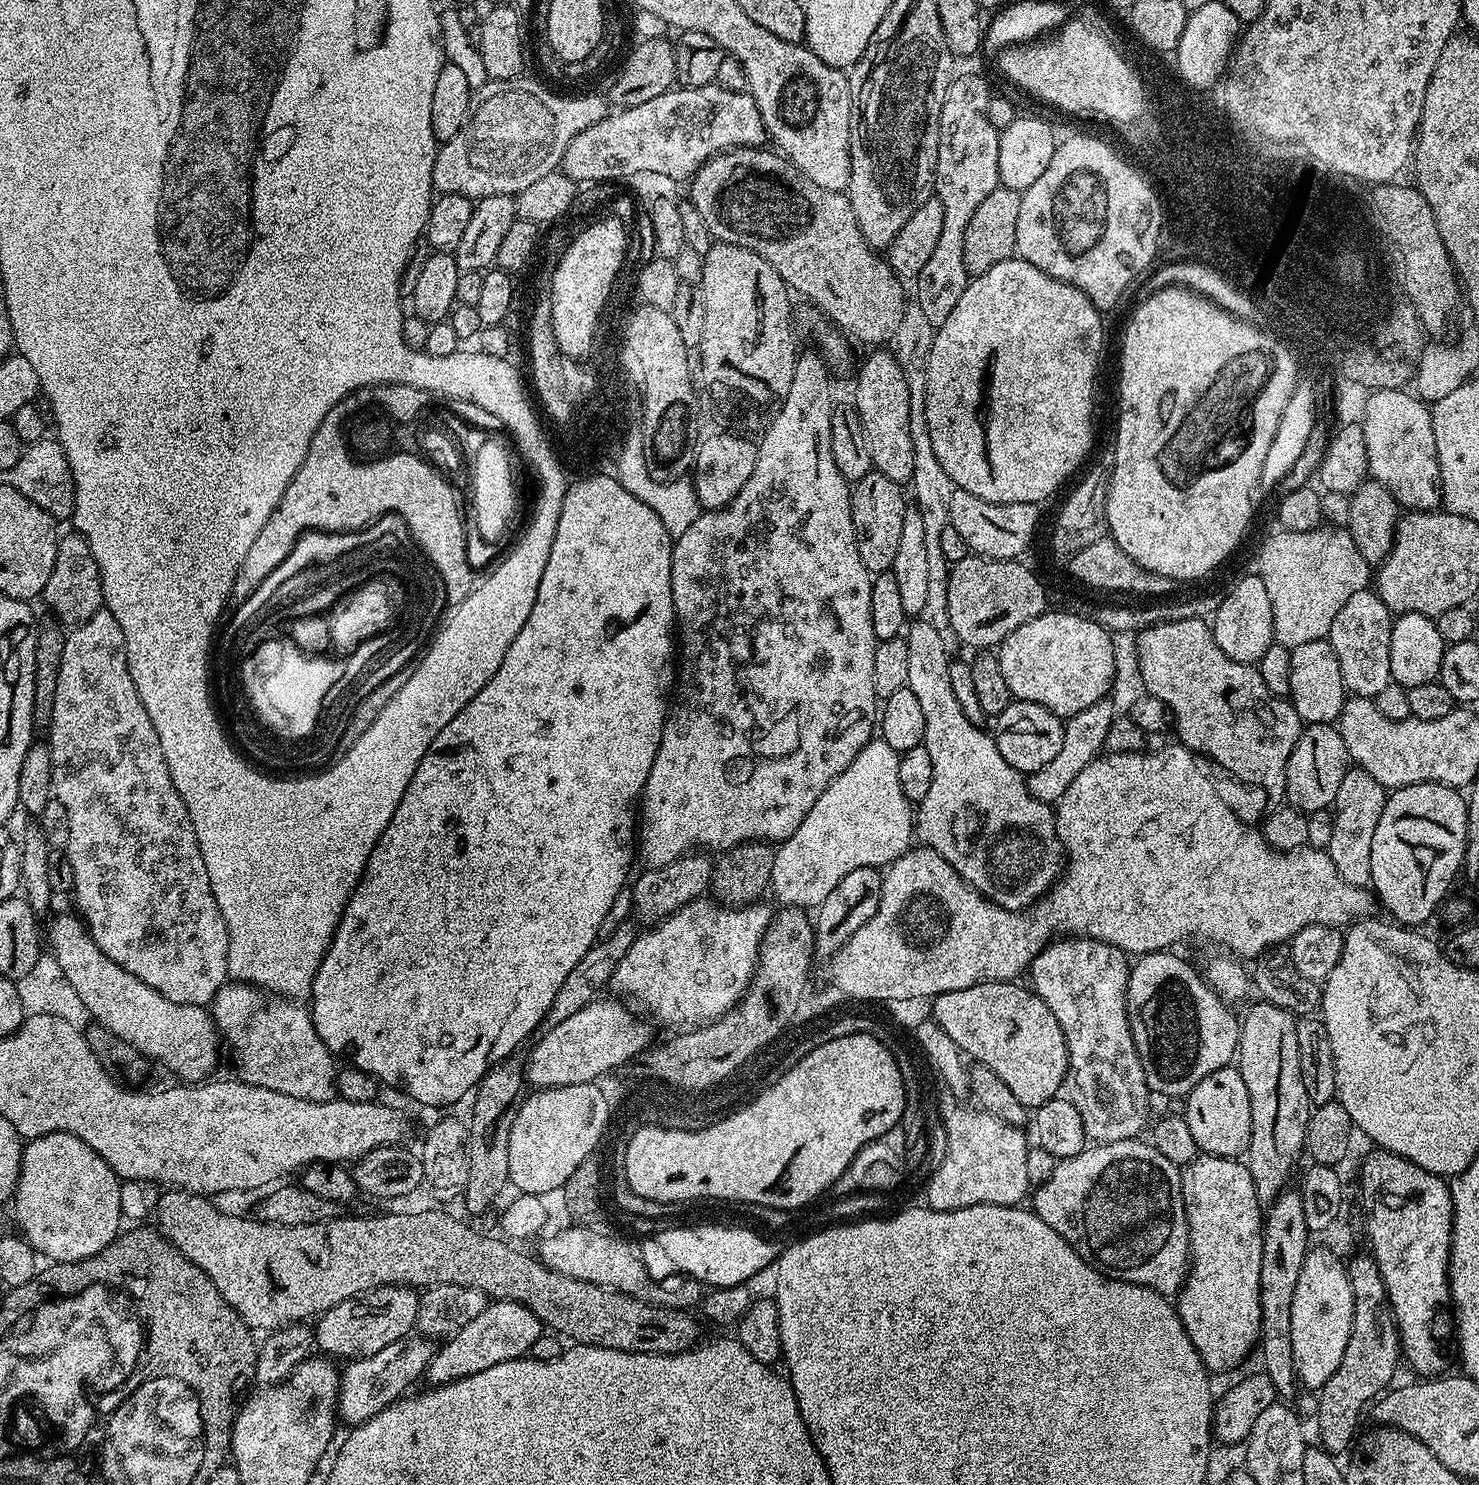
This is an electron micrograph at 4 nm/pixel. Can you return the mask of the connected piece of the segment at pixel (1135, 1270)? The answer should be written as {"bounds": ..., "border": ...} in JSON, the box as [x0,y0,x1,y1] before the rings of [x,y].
{"bounds":[1030,1138,1190,1298],"border":[[[1137,1138],[1092,1144],[1077,1156],[1057,1162],[1054,1174],[1035,1185],[1030,1208],[1042,1222],[1046,1222],[1046,1226],[1050,1226],[1050,1230],[1054,1230],[1054,1234],[1062,1234],[1069,1246],[1103,1276],[1146,1286],[1172,1298],[1183,1287],[1190,1263],[1188,1223],[1180,1193],[1181,1169],[1164,1158],[1151,1142],[1144,1141],[1143,1144],[1142,1141]]]}

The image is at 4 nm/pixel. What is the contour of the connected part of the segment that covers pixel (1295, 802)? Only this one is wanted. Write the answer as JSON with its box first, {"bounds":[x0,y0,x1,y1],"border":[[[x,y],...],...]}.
{"bounds":[1286,723,1350,814],"border":[[[1316,723],[1307,725],[1299,736],[1286,770],[1287,803],[1301,814],[1331,809],[1336,802],[1338,786],[1348,772],[1350,761],[1345,739],[1333,724]]]}

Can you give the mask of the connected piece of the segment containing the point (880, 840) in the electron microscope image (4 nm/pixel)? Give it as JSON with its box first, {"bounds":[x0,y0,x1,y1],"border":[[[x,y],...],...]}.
{"bounds":[770,738,914,910],"border":[[[873,738],[856,755],[854,762],[850,762],[850,766],[846,766],[846,770],[842,770],[842,774],[838,774],[830,786],[826,786],[818,802],[814,802],[810,814],[802,818],[802,826],[798,826],[791,838],[775,849],[770,892],[781,900],[781,905],[815,910],[822,902],[826,902],[830,890],[834,890],[834,886],[838,886],[838,882],[842,882],[850,870],[883,869],[913,847],[914,808],[902,794],[902,786],[898,783],[899,761],[899,752],[886,746],[884,740]]]}

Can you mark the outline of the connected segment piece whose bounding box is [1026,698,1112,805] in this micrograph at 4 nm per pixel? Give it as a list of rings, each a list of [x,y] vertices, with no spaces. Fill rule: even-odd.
[[[1105,698],[1094,702],[1094,706],[1086,706],[1078,714],[1067,717],[1064,720],[1064,733],[1062,734],[1062,750],[1058,750],[1058,755],[1046,762],[1042,770],[1029,773],[1026,778],[1028,789],[1036,800],[1044,804],[1059,803],[1062,794],[1069,789],[1070,783],[1090,762],[1105,751],[1104,743],[1108,740],[1108,735],[1112,732],[1112,704],[1111,699]]]

